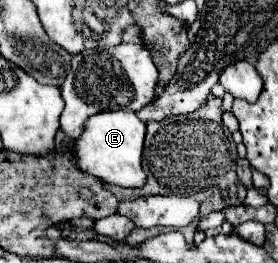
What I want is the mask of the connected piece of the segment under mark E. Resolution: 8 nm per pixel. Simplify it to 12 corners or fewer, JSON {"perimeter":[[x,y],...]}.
{"perimeter":[[100,112],[76,140],[78,166],[142,188],[146,124]]}

